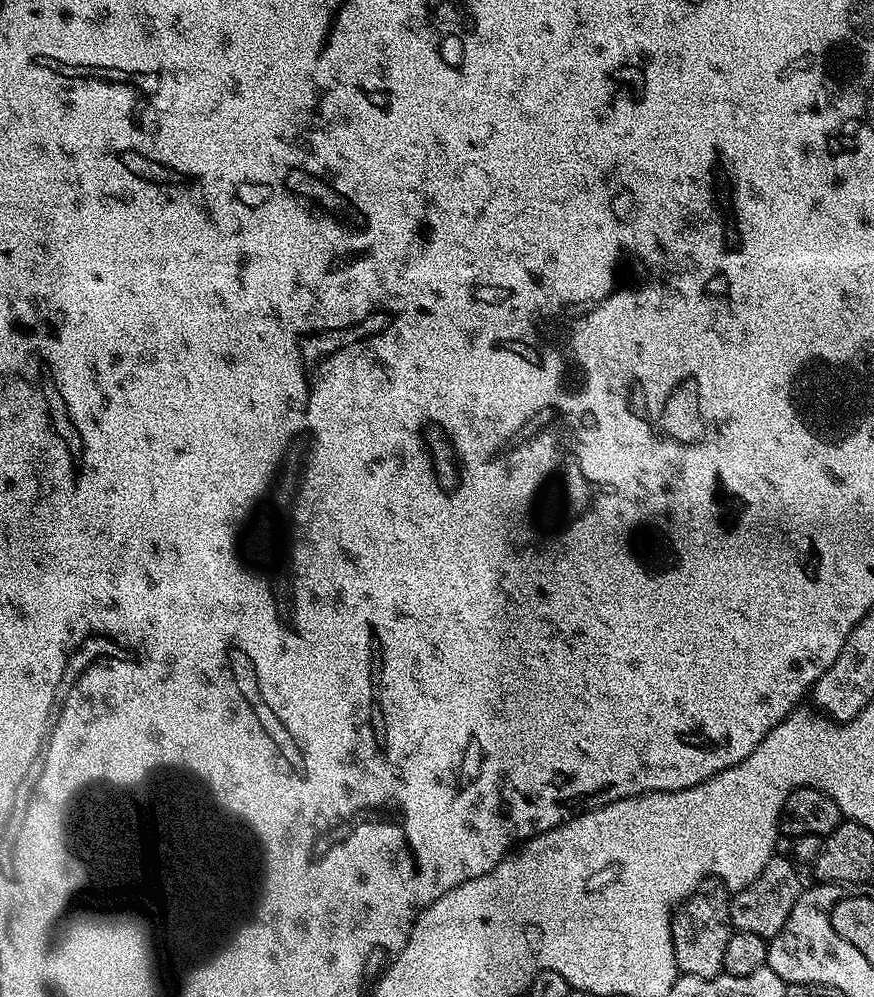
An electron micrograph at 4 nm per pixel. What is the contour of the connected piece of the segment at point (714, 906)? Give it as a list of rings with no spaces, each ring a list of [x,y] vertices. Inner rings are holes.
[[[703,880],[695,892],[672,914],[672,941],[676,967],[683,975],[711,980],[721,975],[726,942],[734,931],[730,918],[730,889],[720,880]]]

